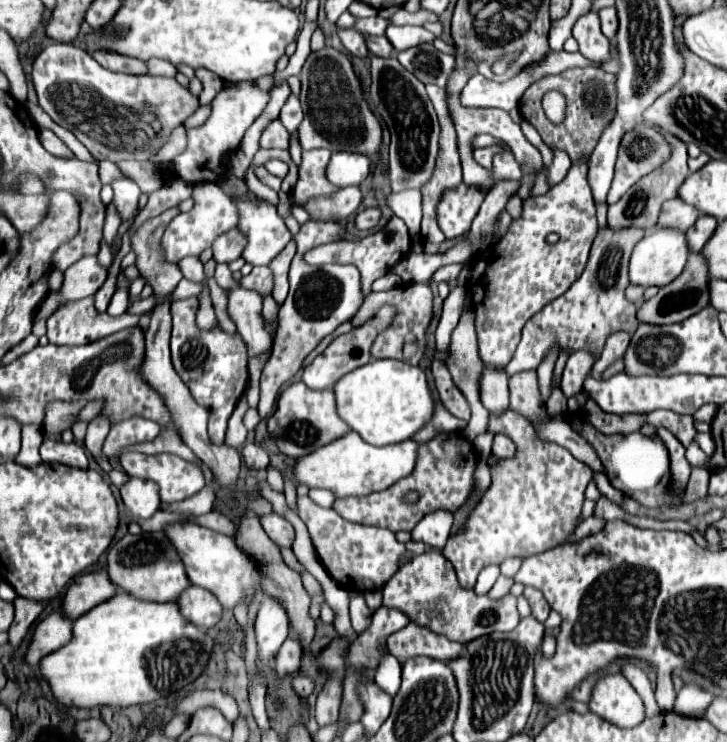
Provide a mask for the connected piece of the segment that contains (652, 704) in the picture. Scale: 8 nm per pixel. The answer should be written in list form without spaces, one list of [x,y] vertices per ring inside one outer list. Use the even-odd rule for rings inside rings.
[[[628,663],[628,665],[622,667],[622,675],[632,683],[632,687],[636,689],[636,693],[642,697],[644,707],[646,707],[646,715],[648,715],[648,717],[654,717],[656,713],[660,713],[660,709],[658,709],[658,705],[656,705],[656,699],[654,699],[652,685],[650,685],[646,673],[644,673],[640,667]]]

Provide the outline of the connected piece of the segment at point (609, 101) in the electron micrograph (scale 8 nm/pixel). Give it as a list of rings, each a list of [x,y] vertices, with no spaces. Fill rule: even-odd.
[[[596,67],[574,69],[568,73],[556,75],[556,77],[546,77],[544,81],[538,81],[536,85],[532,85],[532,89],[528,89],[520,99],[520,115],[536,127],[542,141],[550,149],[566,151],[570,155],[572,163],[588,159],[592,155],[596,141],[600,139],[602,131],[612,121],[614,113],[616,113],[616,75],[604,73],[602,69],[596,69]],[[550,89],[562,91],[566,95],[568,109],[566,109],[566,121],[562,125],[550,123],[542,111],[542,97]]]

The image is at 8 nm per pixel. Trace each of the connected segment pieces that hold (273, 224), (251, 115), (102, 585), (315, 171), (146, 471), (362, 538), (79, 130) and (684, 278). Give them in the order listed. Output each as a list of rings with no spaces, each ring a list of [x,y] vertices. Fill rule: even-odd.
[[[254,197],[236,201],[240,209],[240,231],[248,235],[248,245],[242,257],[250,265],[270,265],[292,239],[292,233],[270,203],[258,205]]]
[[[232,81],[230,85],[224,85],[222,91],[212,99],[210,103],[210,117],[208,121],[188,131],[188,147],[182,155],[174,159],[174,171],[184,181],[196,185],[204,181],[220,183],[222,181],[222,159],[228,153],[228,149],[236,149],[236,145],[242,141],[246,129],[256,121],[256,117],[266,109],[270,101],[272,89],[260,89],[256,81]]]
[[[84,573],[66,589],[60,611],[66,619],[76,619],[98,603],[110,599],[114,589],[116,587],[108,581],[106,573]]]
[[[310,149],[302,153],[300,177],[294,187],[292,201],[302,205],[312,195],[330,195],[336,191],[336,187],[328,185],[328,179],[324,177],[324,169],[330,161],[330,155],[332,153],[328,149]]]
[[[126,453],[120,457],[120,463],[130,477],[156,481],[160,487],[160,497],[166,503],[184,501],[204,487],[200,467],[170,453]]]
[[[300,497],[298,499],[298,511],[300,511],[300,519],[306,523],[308,531],[310,531],[310,537],[312,537],[312,543],[318,551],[318,557],[322,561],[322,565],[326,567],[326,571],[332,575],[332,579],[342,585],[346,591],[354,593],[354,591],[376,591],[376,589],[382,589],[386,585],[386,581],[398,571],[398,559],[402,555],[420,555],[420,553],[426,553],[426,551],[432,551],[428,549],[428,545],[420,545],[420,543],[408,543],[408,545],[402,545],[396,541],[394,533],[388,531],[388,529],[382,529],[382,527],[368,527],[368,525],[360,525],[360,523],[352,523],[352,521],[346,521],[342,519],[334,509],[322,509],[318,507],[310,497]]]
[[[52,43],[38,53],[32,81],[40,107],[54,123],[72,131],[96,161],[148,161],[168,141],[172,129],[184,125],[200,107],[188,87],[160,75],[128,75],[104,69],[74,43]]]
[[[692,253],[688,257],[688,263],[684,271],[670,283],[660,287],[658,295],[644,301],[636,313],[640,323],[652,323],[652,325],[670,325],[670,323],[680,323],[700,309],[708,307],[708,265],[702,257],[702,253]]]

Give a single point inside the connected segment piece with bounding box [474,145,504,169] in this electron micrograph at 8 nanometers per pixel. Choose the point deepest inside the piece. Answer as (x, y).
(484, 156)

